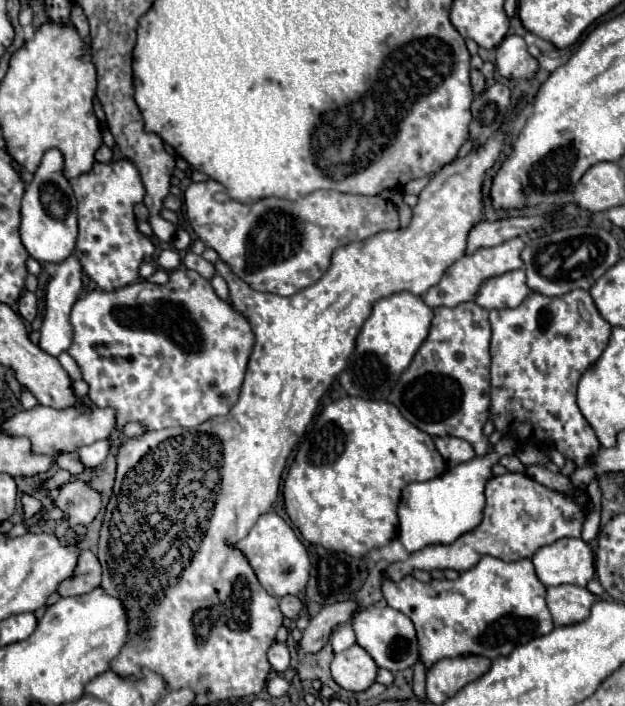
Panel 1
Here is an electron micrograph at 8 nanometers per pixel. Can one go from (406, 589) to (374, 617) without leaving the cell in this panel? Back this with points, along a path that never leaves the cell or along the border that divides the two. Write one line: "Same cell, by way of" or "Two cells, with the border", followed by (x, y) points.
Two cells, with the border (384, 604), (406, 614), (411, 619), (411, 622), (413, 622), (418, 638), (418, 659)

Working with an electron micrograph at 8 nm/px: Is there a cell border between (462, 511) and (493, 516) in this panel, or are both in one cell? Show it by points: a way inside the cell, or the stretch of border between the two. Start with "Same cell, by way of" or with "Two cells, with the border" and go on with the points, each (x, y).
Two cells, with the border (410, 555), (427, 546), (452, 544), (463, 534), (467, 534), (467, 532), (479, 526), (483, 521), (483, 512), (486, 504), (484, 489), (492, 475)

